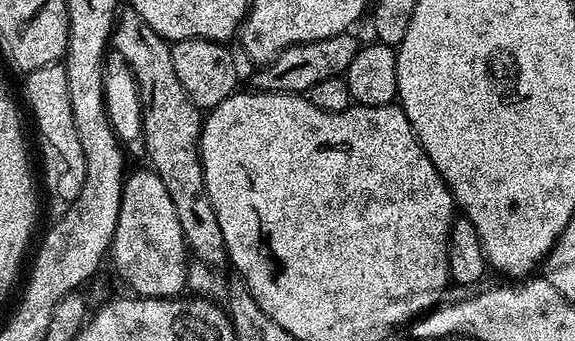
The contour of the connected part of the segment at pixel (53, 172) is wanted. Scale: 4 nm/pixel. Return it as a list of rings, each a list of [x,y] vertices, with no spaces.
[[[64,63],[39,66],[25,80],[25,100],[33,111],[33,124],[41,139],[41,160],[45,163],[45,184],[64,202],[72,202],[83,190],[85,155],[79,130],[75,130],[75,114],[71,114],[71,94],[67,90],[67,70]]]

